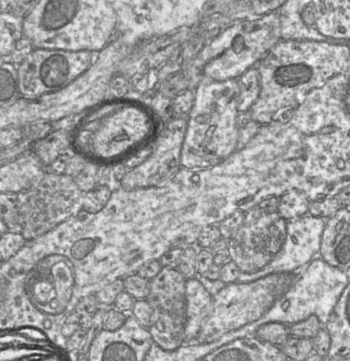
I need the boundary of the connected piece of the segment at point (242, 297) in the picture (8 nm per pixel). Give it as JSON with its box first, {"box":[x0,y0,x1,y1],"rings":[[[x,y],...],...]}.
{"box":[186,273,299,344],"rings":[[[273,273],[250,283],[230,283],[213,296],[212,311],[203,321],[195,340],[186,344],[211,343],[224,334],[237,330],[261,318],[294,283],[299,273]]]}

